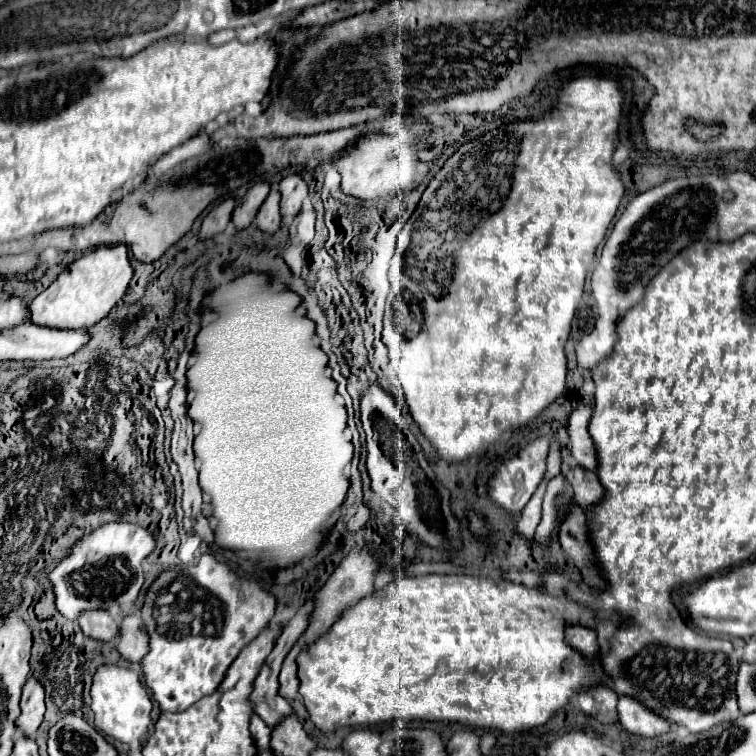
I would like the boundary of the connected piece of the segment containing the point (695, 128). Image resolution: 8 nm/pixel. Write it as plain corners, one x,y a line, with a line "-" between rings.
692,122
692,128
690,128
690,132
696,134
698,138
710,138
710,136
716,136
720,130
722,130
720,126
700,126
700,124
696,124
696,122

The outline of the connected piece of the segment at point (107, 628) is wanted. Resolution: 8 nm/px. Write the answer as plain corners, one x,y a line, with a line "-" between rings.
84,610
76,618
80,630
96,640
116,640
118,622
106,610

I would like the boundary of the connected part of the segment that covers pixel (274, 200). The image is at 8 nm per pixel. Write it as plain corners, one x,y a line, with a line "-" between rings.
272,188
268,198
264,200
262,208
258,210
256,226
262,232
276,232
280,228
280,220
282,220
282,214
280,214
280,192
278,192
278,188

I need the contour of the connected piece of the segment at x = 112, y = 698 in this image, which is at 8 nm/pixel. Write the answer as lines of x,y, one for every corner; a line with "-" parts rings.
102,664
102,666
98,666
98,670
94,674
90,696
92,696
92,712
96,716
94,722
104,734
108,734
120,742
126,742
126,744
140,742
148,736
152,700
148,696
148,690
140,682
138,672
134,672
130,668
114,666
114,664
112,666

